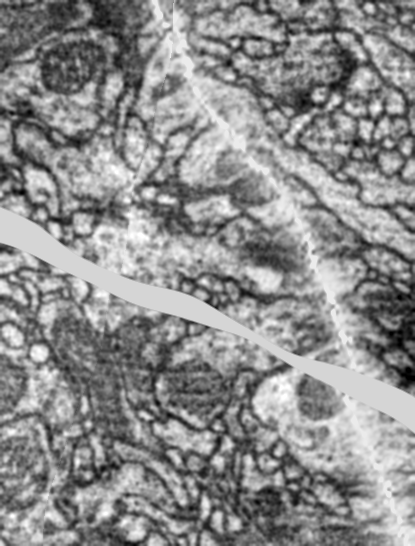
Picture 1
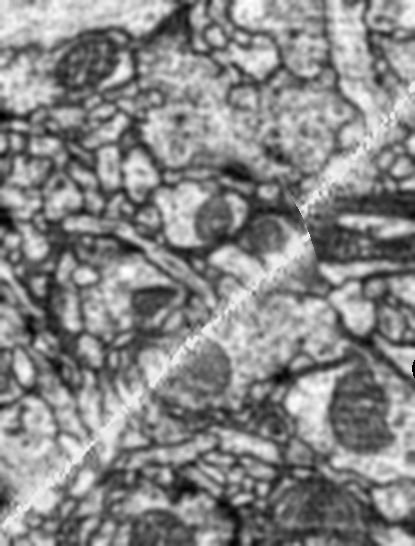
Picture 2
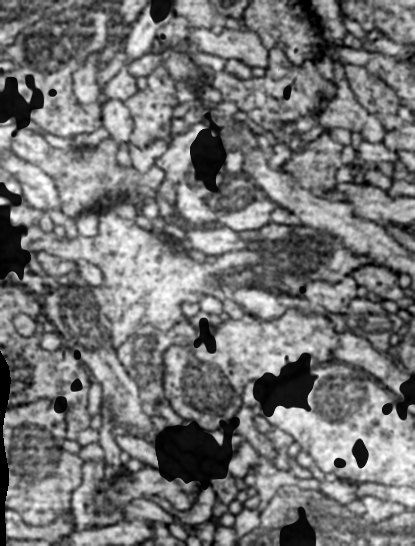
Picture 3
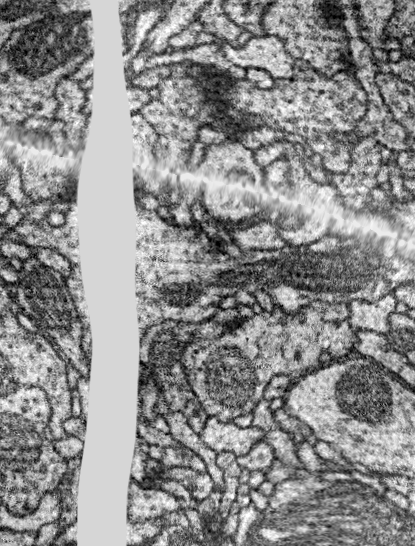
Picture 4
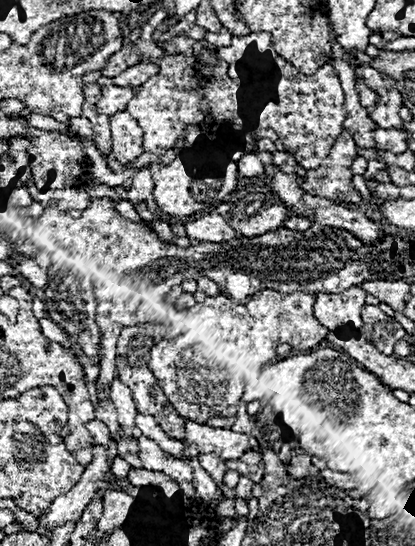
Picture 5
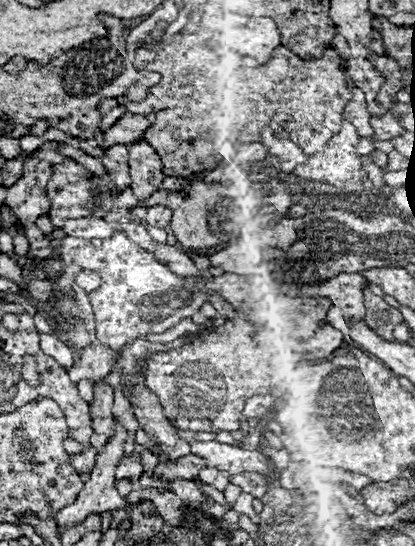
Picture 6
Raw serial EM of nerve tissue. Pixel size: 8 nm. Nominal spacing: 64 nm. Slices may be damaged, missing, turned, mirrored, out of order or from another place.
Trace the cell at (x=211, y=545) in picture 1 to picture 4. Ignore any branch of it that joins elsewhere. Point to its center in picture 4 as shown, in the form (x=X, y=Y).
(x=230, y=525)

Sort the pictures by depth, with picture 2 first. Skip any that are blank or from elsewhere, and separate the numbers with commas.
2, 6, 5, 4, 3, 1

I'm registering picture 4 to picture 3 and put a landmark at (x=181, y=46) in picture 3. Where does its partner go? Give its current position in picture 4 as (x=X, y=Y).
(x=196, y=55)

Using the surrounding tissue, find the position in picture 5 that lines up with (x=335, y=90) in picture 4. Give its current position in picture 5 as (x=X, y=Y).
(x=312, y=84)

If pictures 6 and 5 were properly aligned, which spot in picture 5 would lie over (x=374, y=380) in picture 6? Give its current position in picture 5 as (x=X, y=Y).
(x=375, y=395)

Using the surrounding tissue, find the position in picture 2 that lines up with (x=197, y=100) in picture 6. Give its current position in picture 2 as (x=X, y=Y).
(x=201, y=119)

